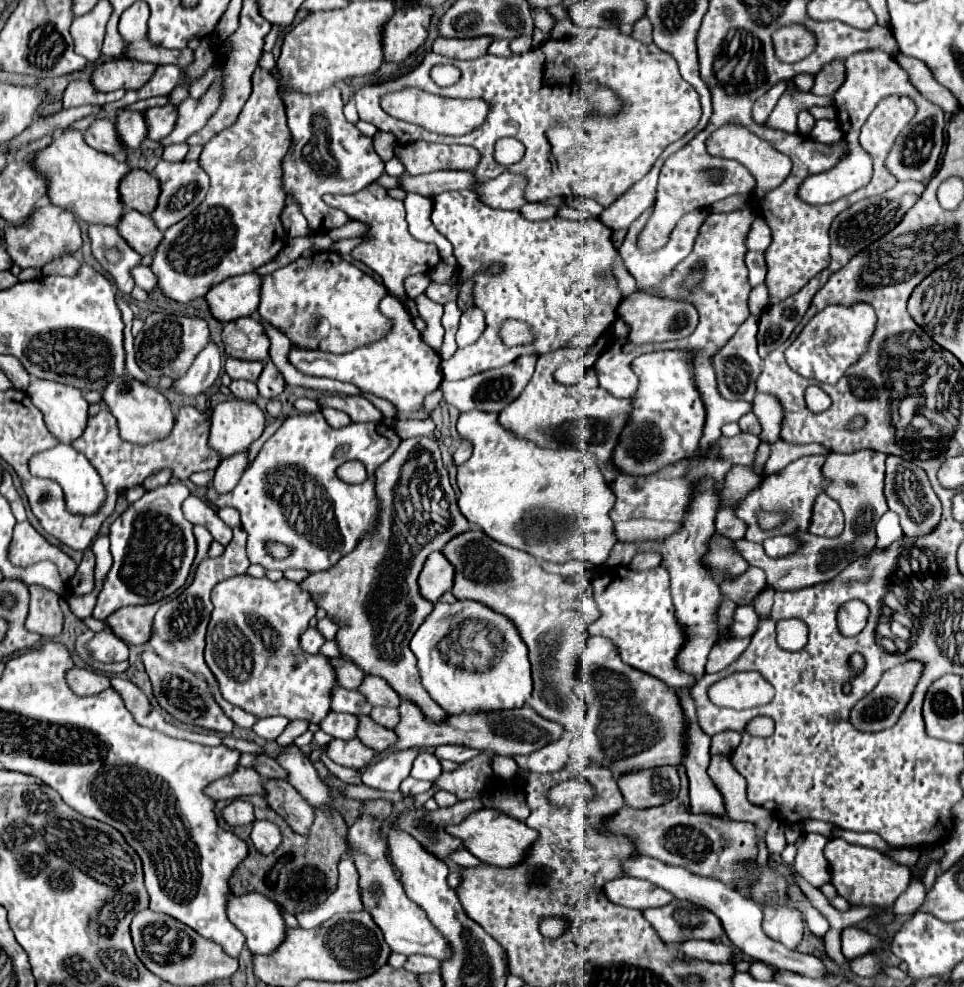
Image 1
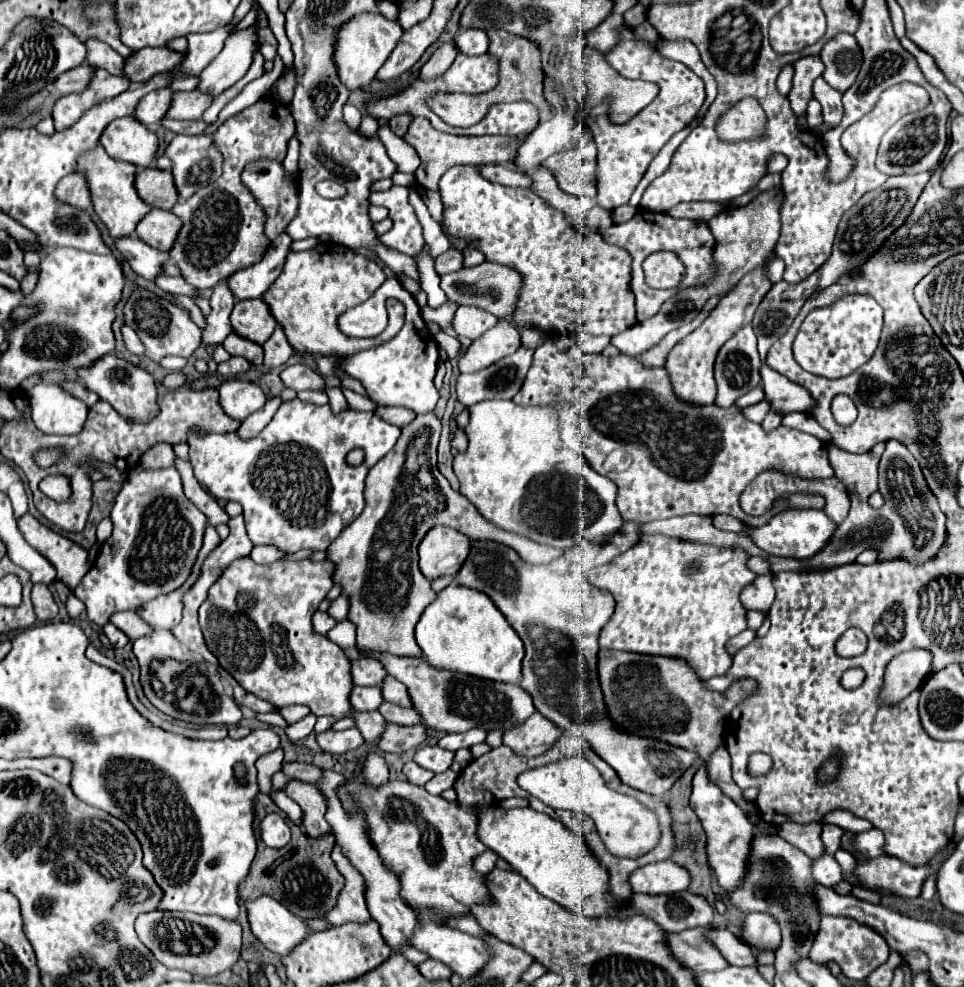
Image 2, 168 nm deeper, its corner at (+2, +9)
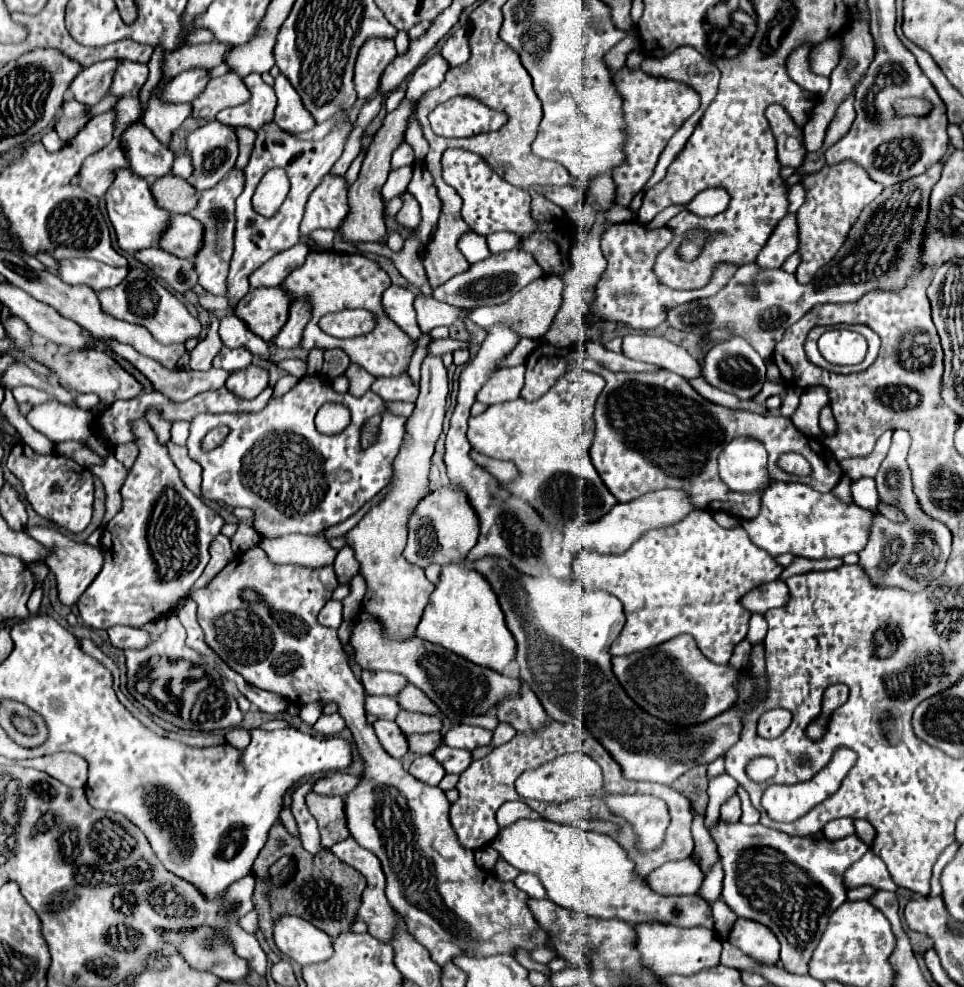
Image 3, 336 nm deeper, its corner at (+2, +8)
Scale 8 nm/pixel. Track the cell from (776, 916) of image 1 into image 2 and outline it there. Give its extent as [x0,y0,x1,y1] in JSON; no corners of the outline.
[742,913,780,951]

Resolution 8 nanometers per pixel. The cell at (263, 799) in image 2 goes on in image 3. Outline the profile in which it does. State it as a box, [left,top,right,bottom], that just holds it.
[252,820,366,936]

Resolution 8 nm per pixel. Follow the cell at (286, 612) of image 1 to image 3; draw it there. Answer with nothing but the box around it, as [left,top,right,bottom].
[192,548,546,966]

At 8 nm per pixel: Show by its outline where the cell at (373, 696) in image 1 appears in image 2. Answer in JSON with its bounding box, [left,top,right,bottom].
[382,675,412,707]

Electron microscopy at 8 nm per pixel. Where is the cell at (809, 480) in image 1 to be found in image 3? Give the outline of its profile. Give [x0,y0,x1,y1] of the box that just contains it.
[522,344,842,520]

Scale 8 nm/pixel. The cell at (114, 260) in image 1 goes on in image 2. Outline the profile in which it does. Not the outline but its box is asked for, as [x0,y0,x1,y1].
[116,235,168,281]

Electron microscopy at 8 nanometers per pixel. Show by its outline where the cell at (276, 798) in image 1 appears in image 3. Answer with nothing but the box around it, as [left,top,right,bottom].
[306,792,350,848]

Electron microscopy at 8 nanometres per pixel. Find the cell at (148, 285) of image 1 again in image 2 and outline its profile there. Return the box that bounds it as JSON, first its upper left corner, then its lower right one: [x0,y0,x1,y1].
[156,275,200,299]

